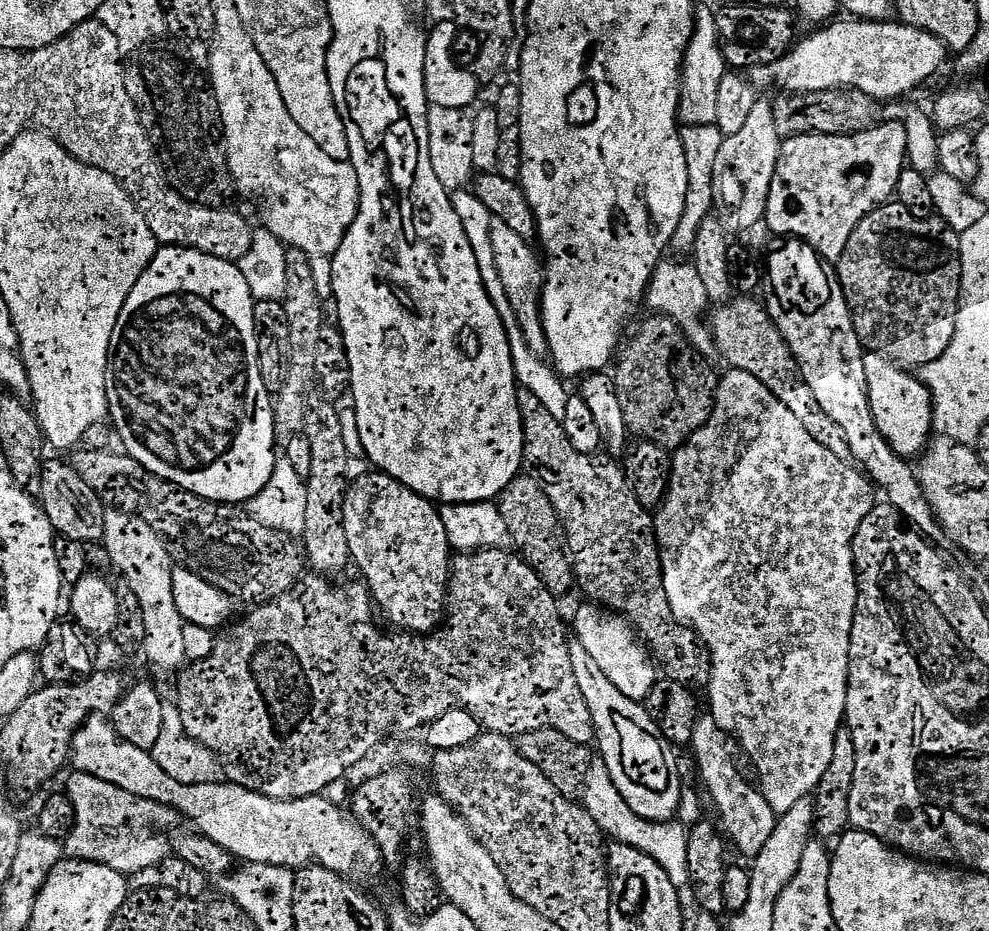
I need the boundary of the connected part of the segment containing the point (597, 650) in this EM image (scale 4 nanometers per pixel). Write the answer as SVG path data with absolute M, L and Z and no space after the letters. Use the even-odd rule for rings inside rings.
M584 602L584 605L581 606L580 609L576 612L576 632L574 628L574 636L577 641L580 641L582 646L586 648L587 653L591 655L598 662L598 665L601 666L603 674L608 679L608 684L611 685L619 695L625 696L626 698L632 698L637 701L647 701L649 697L652 695L652 689L656 687L658 683L658 668L657 665L654 663L653 657L650 655L649 649L645 647L642 643L641 637L638 635L635 628L632 627L632 623L630 621L624 619L623 616L620 615L619 612L614 612L610 608L603 607L595 602Z

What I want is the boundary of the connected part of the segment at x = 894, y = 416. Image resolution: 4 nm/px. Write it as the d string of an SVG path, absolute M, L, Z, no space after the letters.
M868 352L864 358L866 386L868 387L868 409L874 414L874 422L882 438L899 456L913 458L934 436L932 418L932 395L921 381L877 352Z

